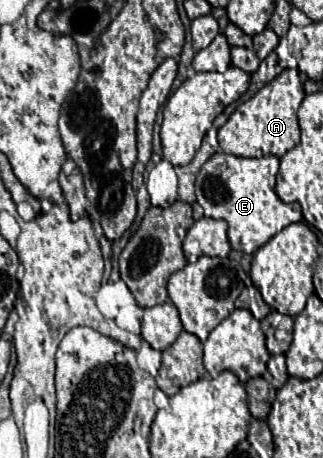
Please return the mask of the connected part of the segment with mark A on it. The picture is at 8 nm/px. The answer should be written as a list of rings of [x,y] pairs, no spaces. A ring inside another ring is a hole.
[[[283,70],[277,78],[265,84],[253,98],[237,106],[225,126],[219,128],[219,146],[233,156],[283,156],[287,150],[299,144],[297,108],[303,102],[305,90],[297,70]]]

